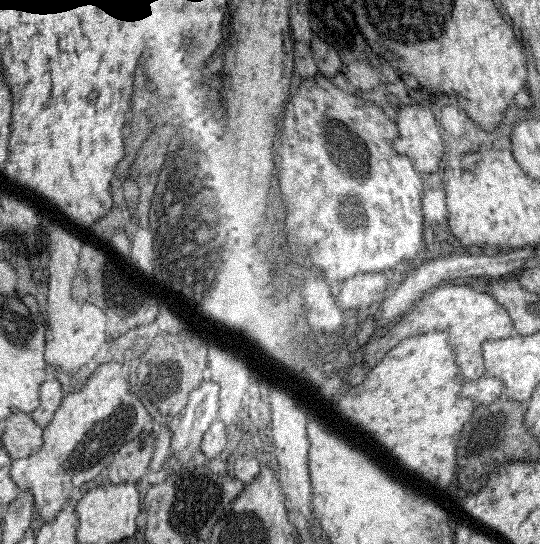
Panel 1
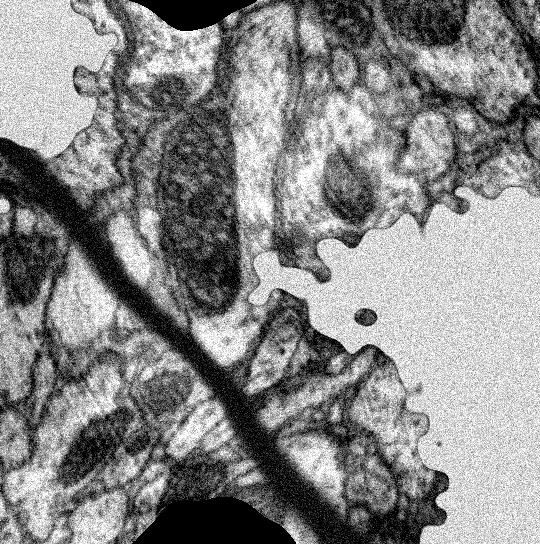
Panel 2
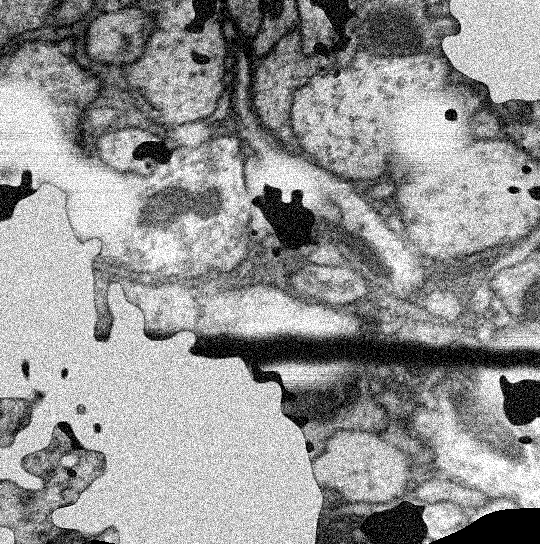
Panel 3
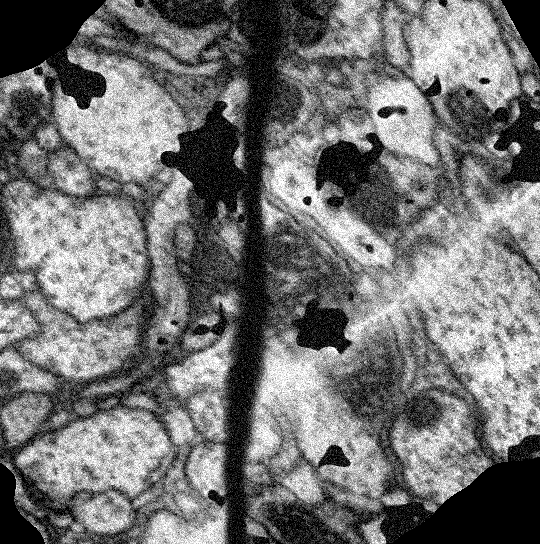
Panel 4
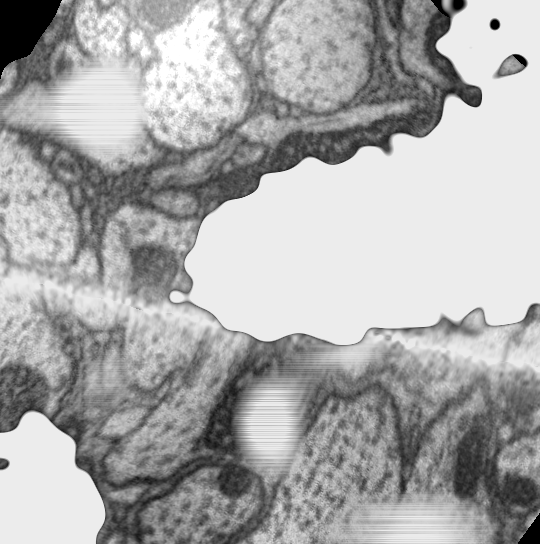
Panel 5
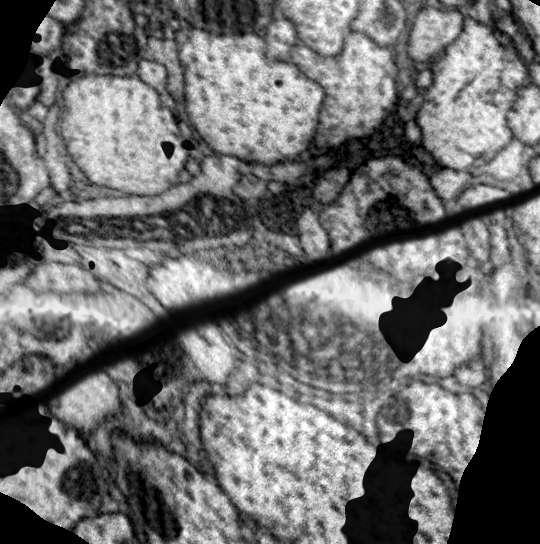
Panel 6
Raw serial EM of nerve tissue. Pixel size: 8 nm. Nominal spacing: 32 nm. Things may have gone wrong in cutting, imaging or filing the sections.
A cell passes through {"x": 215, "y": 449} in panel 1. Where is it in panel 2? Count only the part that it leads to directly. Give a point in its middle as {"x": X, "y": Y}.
{"x": 217, "y": 437}

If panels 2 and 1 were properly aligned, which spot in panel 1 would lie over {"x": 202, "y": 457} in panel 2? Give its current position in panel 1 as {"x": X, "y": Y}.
{"x": 203, "y": 467}

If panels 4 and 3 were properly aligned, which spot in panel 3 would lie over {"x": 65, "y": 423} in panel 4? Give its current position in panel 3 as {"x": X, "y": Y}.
{"x": 226, "y": 40}

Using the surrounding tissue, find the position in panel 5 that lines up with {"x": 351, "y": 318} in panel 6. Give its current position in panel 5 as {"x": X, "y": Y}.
{"x": 234, "y": 379}

